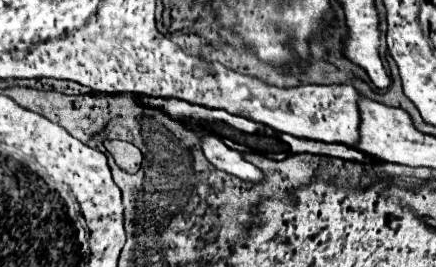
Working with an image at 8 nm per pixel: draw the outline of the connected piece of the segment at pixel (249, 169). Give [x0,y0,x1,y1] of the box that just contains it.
[200,135,262,183]

